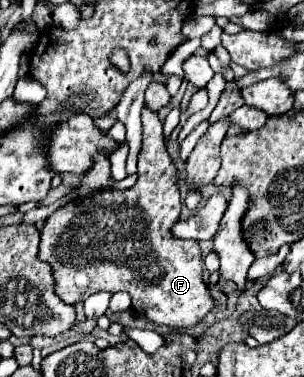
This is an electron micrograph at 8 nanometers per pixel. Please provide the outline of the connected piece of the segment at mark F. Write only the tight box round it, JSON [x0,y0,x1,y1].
[39,108,213,330]

